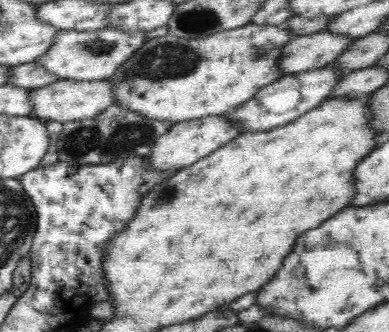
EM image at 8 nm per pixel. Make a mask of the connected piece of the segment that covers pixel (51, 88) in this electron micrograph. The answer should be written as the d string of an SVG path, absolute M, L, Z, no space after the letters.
M56 81L52 84L28 91L30 114L42 123L58 122L64 124L94 118L100 111L112 104L112 93L106 81L76 82Z

